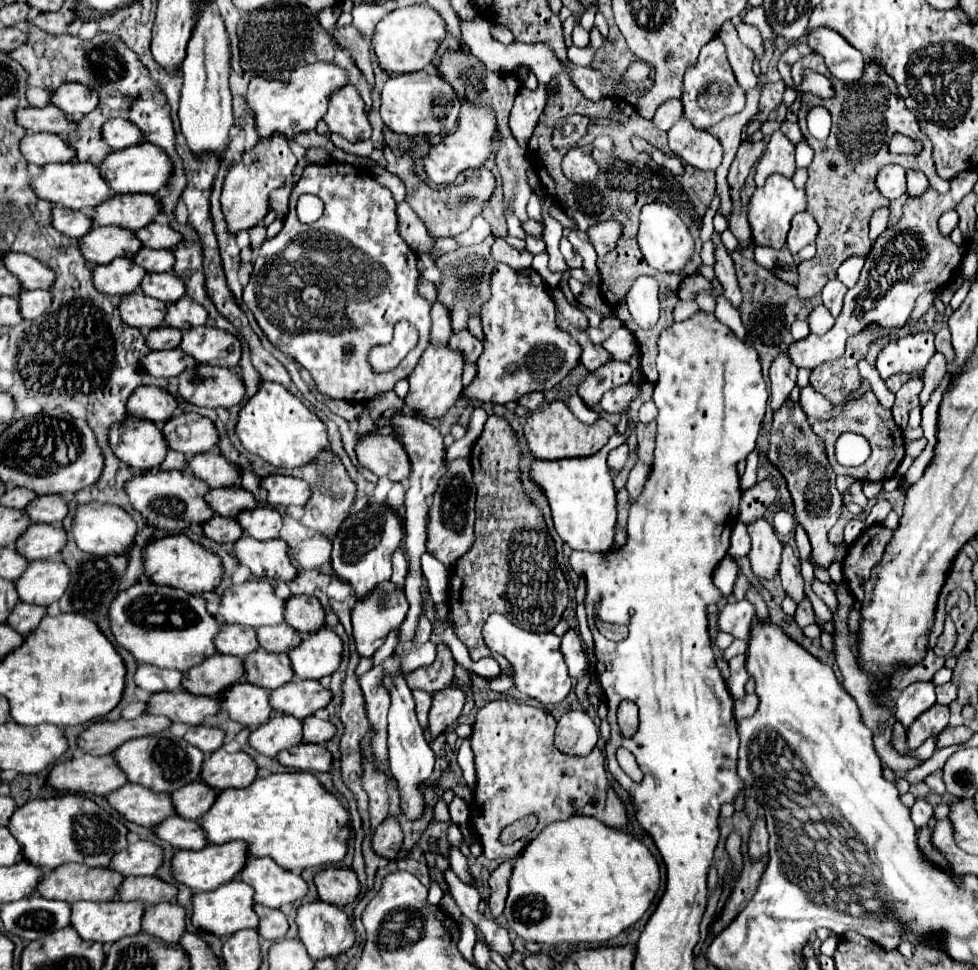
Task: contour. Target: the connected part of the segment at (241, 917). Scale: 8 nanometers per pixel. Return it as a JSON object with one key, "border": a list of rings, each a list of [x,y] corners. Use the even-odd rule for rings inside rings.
{"border":[[[235,879],[233,883],[221,885],[217,891],[209,893],[195,893],[193,895],[193,915],[191,923],[199,929],[205,929],[217,937],[233,935],[239,929],[255,929],[259,927],[257,913],[253,911],[253,887],[245,885],[241,879]]]}

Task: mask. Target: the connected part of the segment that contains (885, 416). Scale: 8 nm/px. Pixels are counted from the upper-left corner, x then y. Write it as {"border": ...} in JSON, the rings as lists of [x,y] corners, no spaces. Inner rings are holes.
{"border":[[[867,393],[863,397],[857,397],[857,399],[849,399],[839,413],[835,413],[833,417],[829,419],[821,419],[821,421],[815,421],[813,423],[813,431],[825,441],[827,439],[827,457],[829,457],[829,463],[831,467],[835,469],[837,475],[853,475],[855,479],[859,481],[885,481],[885,479],[891,479],[905,455],[905,447],[903,447],[903,435],[901,435],[901,429],[895,425],[893,421],[893,415],[891,411],[883,409],[877,401],[877,397],[873,393]],[[845,431],[853,431],[853,433],[861,433],[863,437],[869,439],[871,443],[871,457],[859,465],[859,467],[841,467],[837,461],[835,461],[835,455],[831,451],[831,445],[835,443],[835,439],[839,437],[839,433],[845,433]]]}

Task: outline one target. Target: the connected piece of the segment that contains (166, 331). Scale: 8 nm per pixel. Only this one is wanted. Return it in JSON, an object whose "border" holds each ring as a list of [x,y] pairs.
{"border":[[[169,325],[153,329],[147,335],[147,345],[151,349],[175,349],[175,347],[179,347],[179,343],[181,343],[181,331],[173,329]]]}

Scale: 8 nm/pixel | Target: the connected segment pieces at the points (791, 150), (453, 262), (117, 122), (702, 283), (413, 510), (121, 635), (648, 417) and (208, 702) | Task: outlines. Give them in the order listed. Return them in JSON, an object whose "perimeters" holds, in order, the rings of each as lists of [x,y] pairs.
{"perimeters":[[[[775,131],[767,143],[763,157],[755,167],[755,183],[761,187],[771,173],[791,177],[795,171],[795,145],[781,133]]],[[[489,235],[483,243],[471,245],[471,247],[461,247],[437,263],[437,267],[443,271],[443,287],[437,291],[437,299],[443,305],[447,305],[451,311],[453,333],[467,329],[467,317],[473,313],[479,315],[479,307],[483,305],[483,301],[489,295],[489,277],[495,267],[493,259],[491,259],[493,241],[495,241],[495,237]]],[[[109,119],[103,125],[103,139],[113,149],[125,149],[131,145],[143,143],[145,133],[137,131],[137,127],[133,127],[133,123],[129,123],[125,119]]],[[[703,276],[685,277],[680,285],[678,297],[684,301],[692,301],[699,291],[711,291],[713,293],[711,281]]],[[[395,415],[393,421],[391,421],[393,429],[399,429],[401,431],[401,441],[405,445],[405,449],[409,451],[409,459],[411,459],[411,475],[409,475],[409,481],[411,481],[411,487],[407,491],[407,497],[405,497],[405,549],[407,549],[407,561],[409,561],[409,573],[405,577],[405,593],[407,593],[407,601],[409,601],[409,613],[405,617],[405,621],[401,623],[398,634],[398,644],[405,641],[409,641],[413,637],[413,631],[417,627],[417,615],[419,615],[419,599],[421,599],[421,593],[419,593],[419,587],[421,587],[421,555],[427,551],[426,547],[426,525],[428,509],[430,506],[430,499],[437,487],[437,477],[439,473],[445,473],[447,471],[447,463],[445,463],[445,445],[443,445],[443,435],[433,427],[429,425],[425,419],[421,417],[407,417],[407,415]]],[[[145,579],[115,597],[109,607],[109,619],[111,631],[119,645],[131,651],[141,663],[183,673],[217,653],[213,637],[217,637],[221,623],[207,611],[201,595],[191,595],[167,585],[155,585]]],[[[653,401],[643,403],[641,409],[639,409],[639,421],[641,421],[641,423],[649,423],[649,421],[653,421],[655,417],[657,417],[657,407],[655,407],[655,403],[653,403]]],[[[187,691],[155,693],[149,699],[149,713],[165,715],[171,721],[181,721],[189,725],[201,725],[205,717],[217,715],[221,709],[219,699],[191,695]]]]}

